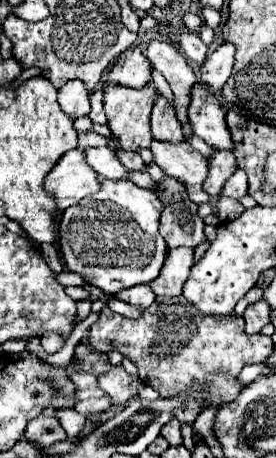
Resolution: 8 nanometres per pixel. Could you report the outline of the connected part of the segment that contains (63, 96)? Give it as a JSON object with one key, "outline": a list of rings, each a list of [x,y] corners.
{"outline":[[[73,79],[59,89],[59,105],[73,119],[89,115],[89,91],[79,79]]]}

